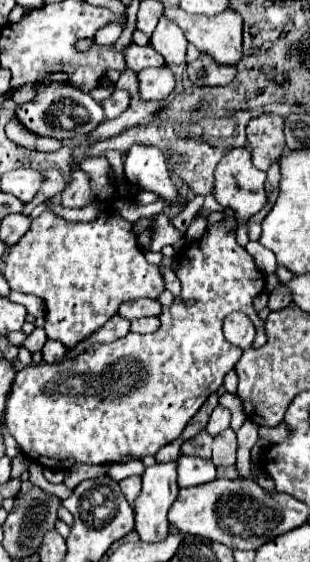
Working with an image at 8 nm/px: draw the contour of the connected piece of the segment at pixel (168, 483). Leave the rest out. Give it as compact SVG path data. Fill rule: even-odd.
M176 462L154 464L142 476L142 492L134 502L136 532L142 542L160 542L170 532L166 518L170 504L178 496Z

